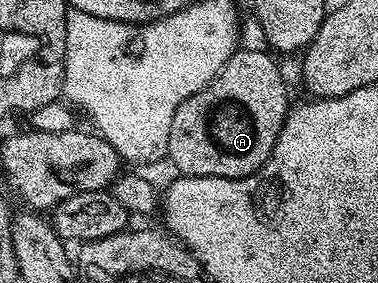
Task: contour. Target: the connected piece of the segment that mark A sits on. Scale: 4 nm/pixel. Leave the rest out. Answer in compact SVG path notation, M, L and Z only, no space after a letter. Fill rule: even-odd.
M237 49L206 88L178 104L178 112L174 112L174 121L170 123L167 161L173 162L181 175L190 178L245 178L264 167L290 109L284 74L271 56L268 50Z

